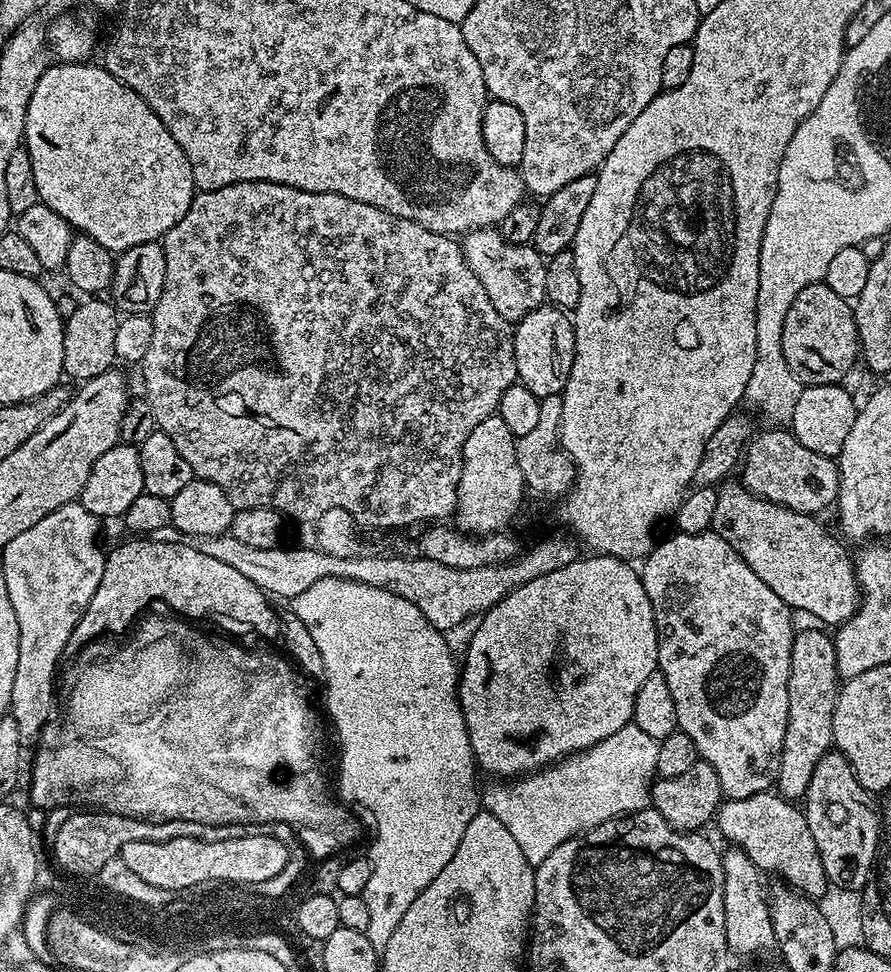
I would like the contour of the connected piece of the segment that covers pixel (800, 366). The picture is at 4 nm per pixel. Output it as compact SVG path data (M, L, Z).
M821 282L806 286L806 290L802 290L798 298L794 298L786 313L786 322L782 326L782 354L786 354L786 362L801 384L840 384L843 376L858 364L860 356L860 339L853 305L834 294L828 284Z

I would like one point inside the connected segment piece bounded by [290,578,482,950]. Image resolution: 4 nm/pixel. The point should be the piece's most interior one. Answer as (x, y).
(405, 753)

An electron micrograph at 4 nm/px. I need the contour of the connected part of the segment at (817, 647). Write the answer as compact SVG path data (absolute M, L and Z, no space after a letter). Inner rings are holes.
M802 630L795 633L790 650L786 738L782 742L780 769L775 782L779 795L786 800L803 801L820 759L833 747L834 706L841 683L835 639L825 630Z

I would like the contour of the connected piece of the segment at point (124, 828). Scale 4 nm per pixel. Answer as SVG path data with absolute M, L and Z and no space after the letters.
M82 810L88 812L74 812L70 818L66 820L61 830L58 830L56 839L52 841L54 848L54 856L57 862L68 872L69 875L83 878L99 875L106 862L123 853L126 844L138 841L169 841L171 838L198 838L204 842L224 842L227 839L245 837L245 827L240 823L230 824L212 824L204 822L191 822L185 820L184 817L171 817L164 821L149 821L130 818L126 815L118 815L113 812L102 812L99 810Z

